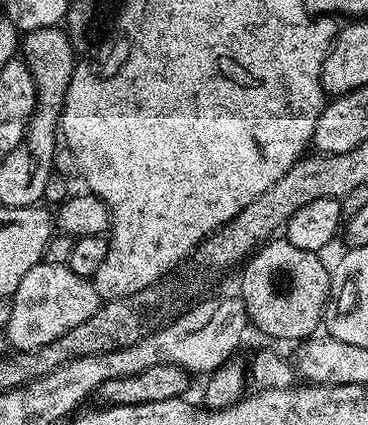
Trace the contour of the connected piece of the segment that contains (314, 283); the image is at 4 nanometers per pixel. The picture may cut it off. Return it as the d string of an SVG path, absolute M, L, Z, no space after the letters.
M284 236L273 237L259 247L243 263L244 271L240 274L238 297L246 308L249 323L253 327L257 326L266 337L277 338L280 342L299 344L313 337L321 329L332 283L329 263L324 263L320 257L315 250L294 248L294 244L290 244Z

